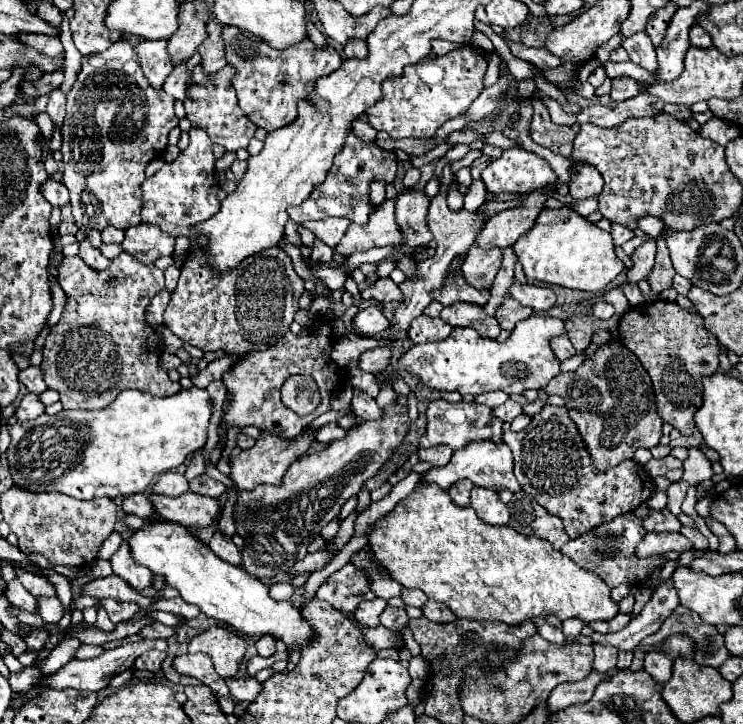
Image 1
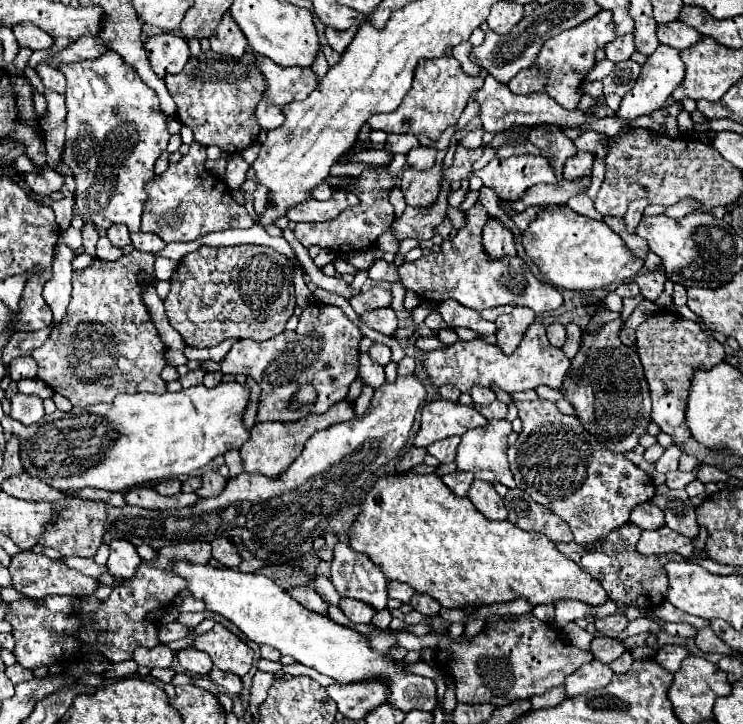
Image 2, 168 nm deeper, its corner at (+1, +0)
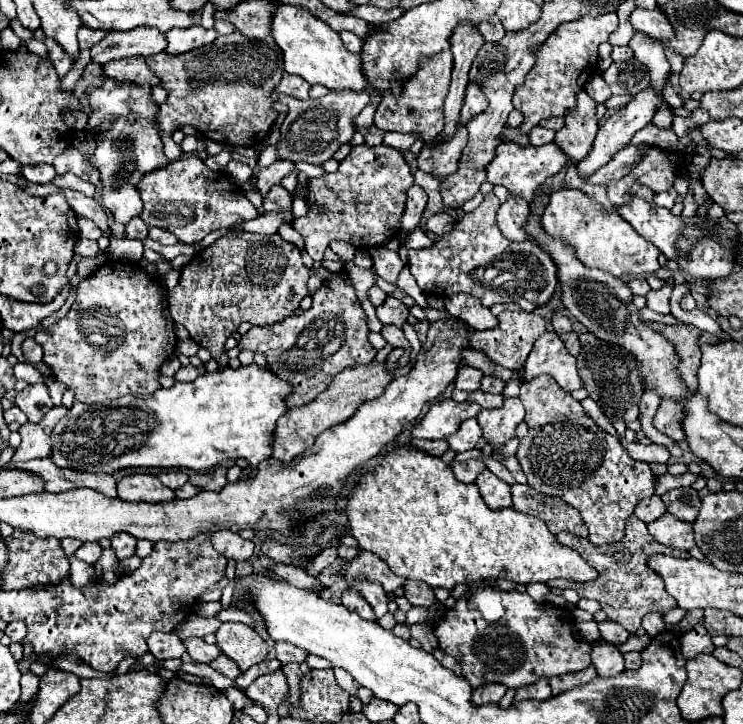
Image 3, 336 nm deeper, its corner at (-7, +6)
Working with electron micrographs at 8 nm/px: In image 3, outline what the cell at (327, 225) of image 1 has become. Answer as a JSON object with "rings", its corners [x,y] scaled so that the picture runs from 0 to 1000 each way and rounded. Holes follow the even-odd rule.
{"rings":[[[478,200],[472,211],[459,222],[454,239],[437,239],[429,247],[416,250],[416,278],[437,283],[437,294],[413,294],[394,305],[394,314],[408,325],[410,344],[421,360],[435,360],[435,347],[445,333],[464,333],[480,344],[497,344],[515,338],[537,319],[537,305],[545,286],[545,264],[557,253],[552,231],[542,211],[521,200]]]}

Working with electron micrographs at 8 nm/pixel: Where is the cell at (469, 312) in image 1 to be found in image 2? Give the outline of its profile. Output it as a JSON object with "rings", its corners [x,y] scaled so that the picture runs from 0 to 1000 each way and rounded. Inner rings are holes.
{"rings":[[[602,413],[599,419],[591,421],[591,432],[596,438],[596,443],[607,452],[629,452],[629,454],[637,454],[639,460],[645,463],[664,463],[669,457],[666,446],[661,443],[653,443],[645,430],[637,430],[631,424],[623,424],[620,419],[610,416],[610,413]]]}

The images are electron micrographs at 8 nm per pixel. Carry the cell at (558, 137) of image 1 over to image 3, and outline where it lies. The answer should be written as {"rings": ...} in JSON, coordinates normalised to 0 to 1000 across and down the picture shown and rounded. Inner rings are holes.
{"rings":[[[723,173],[723,178],[717,178],[717,184],[712,184],[712,195],[715,195],[715,200],[720,200],[720,203],[734,200],[734,198],[742,198],[744,189],[747,189],[747,181],[734,178],[734,175],[728,175],[728,173]]]}

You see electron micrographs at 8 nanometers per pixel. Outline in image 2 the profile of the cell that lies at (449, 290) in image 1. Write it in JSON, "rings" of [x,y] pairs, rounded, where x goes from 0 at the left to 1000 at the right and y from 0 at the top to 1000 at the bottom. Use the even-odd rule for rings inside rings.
{"rings":[[[639,280],[629,291],[626,314],[618,316],[612,330],[594,336],[596,347],[569,352],[561,360],[545,360],[537,369],[542,394],[561,405],[564,413],[572,419],[596,419],[599,413],[612,413],[639,430],[672,421],[712,424],[720,432],[752,427],[758,419],[755,405],[744,394],[725,388],[701,355],[693,352],[685,358],[658,360],[658,352],[653,352],[653,341],[647,341],[647,319],[655,308],[655,300],[655,289],[647,280]]]}

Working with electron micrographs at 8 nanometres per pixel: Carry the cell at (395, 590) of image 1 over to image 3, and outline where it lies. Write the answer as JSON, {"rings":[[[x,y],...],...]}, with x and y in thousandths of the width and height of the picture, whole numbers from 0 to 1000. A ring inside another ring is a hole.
{"rings":[[[470,800],[470,808],[475,814],[480,814],[491,827],[494,833],[502,838],[505,844],[505,852],[513,855],[518,847],[521,847],[521,833],[524,833],[524,825],[521,819],[515,816],[515,811],[510,805],[499,805],[499,802],[486,802],[486,800]]]}

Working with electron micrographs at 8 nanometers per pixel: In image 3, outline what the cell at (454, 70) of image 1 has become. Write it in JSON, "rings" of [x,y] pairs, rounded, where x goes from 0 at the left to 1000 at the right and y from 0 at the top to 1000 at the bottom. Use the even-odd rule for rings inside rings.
{"rings":[[[607,70],[591,73],[588,79],[577,79],[567,84],[567,95],[545,115],[540,134],[524,134],[513,140],[505,153],[505,173],[515,181],[534,181],[534,184],[564,184],[569,195],[580,195],[596,178],[596,140],[604,123],[610,95],[610,76]]]}

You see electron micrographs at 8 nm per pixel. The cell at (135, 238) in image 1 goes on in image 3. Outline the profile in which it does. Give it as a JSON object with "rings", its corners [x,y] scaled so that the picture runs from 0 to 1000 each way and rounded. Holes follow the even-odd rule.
{"rings":[[[203,314],[201,316],[201,327],[217,338],[236,338],[238,336],[238,327],[222,316],[214,316],[214,314]]]}

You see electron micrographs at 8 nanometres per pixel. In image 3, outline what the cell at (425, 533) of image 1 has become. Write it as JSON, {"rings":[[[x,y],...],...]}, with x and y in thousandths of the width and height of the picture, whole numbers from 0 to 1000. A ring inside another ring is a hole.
{"rings":[[[537,617],[521,626],[505,651],[483,662],[467,695],[467,711],[472,736],[486,758],[510,767],[532,794],[545,800],[564,800],[580,811],[599,811],[607,816],[618,805],[655,800],[682,800],[712,808],[736,805],[752,797],[790,805],[806,797],[806,791],[790,780],[779,764],[763,753],[755,753],[728,717],[704,711],[690,700],[658,706],[639,667],[618,667],[610,659],[607,645],[591,631],[553,617]]]}

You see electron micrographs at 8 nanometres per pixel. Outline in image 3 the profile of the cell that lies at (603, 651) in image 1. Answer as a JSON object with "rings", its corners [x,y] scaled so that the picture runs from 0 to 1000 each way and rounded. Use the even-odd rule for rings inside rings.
{"rings":[[[812,858],[812,860],[806,860],[806,872],[809,872],[809,880],[812,880],[817,888],[822,888],[822,891],[836,891],[836,888],[841,888],[844,880],[847,880],[847,874],[844,874],[836,863],[830,863],[830,860],[825,860],[825,858]]]}

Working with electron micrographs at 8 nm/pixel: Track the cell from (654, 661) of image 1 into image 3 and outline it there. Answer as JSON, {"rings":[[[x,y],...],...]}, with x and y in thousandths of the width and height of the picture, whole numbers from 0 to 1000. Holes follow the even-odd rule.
{"rings":[[[935,863],[930,872],[917,877],[917,905],[922,910],[933,910],[938,902],[957,902],[960,896],[957,877],[946,863]]]}

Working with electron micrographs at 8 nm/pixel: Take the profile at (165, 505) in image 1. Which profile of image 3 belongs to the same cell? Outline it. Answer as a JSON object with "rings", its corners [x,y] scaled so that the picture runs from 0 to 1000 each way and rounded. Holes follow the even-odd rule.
{"rings":[[[184,653],[176,659],[168,659],[157,667],[157,686],[168,692],[198,692],[198,695],[217,695],[217,692],[233,692],[236,678],[217,670],[217,664],[209,656]]]}

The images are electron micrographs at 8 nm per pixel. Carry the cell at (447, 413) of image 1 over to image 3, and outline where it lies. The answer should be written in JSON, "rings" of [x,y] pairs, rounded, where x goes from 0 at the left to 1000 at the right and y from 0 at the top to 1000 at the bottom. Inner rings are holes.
{"rings":[[[610,551],[588,554],[577,562],[575,573],[564,581],[564,587],[559,587],[556,604],[599,606],[602,601],[612,598],[626,579],[642,576],[645,568],[647,559],[642,559],[639,554],[623,554],[623,557]]]}

